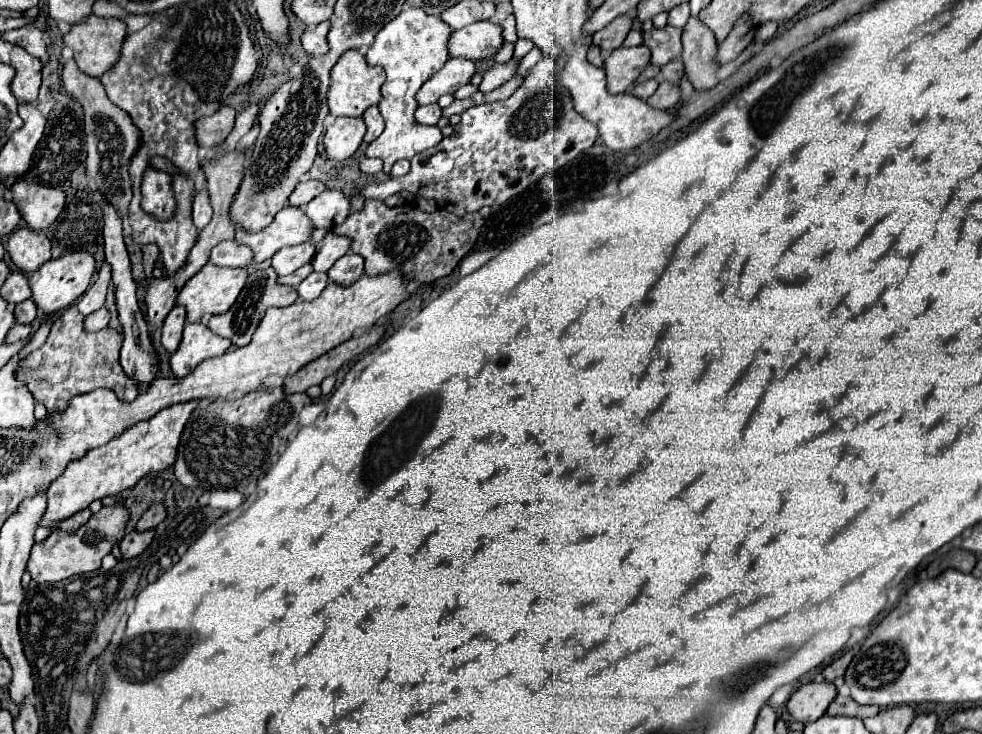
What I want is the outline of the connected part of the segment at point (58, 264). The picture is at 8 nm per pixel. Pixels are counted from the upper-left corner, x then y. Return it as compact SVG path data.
M79 250L79 252L69 252L63 254L59 258L51 258L47 260L41 268L39 268L39 276L37 280L31 284L33 290L33 300L37 304L37 308L43 314L55 314L57 310L69 308L71 304L75 304L75 300L87 290L87 286L91 284L91 276L95 272L95 260L89 252Z

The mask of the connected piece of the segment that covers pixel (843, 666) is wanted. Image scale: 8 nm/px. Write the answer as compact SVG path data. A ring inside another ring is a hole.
M849 650L849 652L841 654L837 660L833 660L829 666L825 666L825 668L823 668L823 676L825 676L825 680L831 682L831 684L835 684L837 688L841 688L841 686L843 686L845 670L847 670L847 666L849 666L853 654L855 654L855 652Z

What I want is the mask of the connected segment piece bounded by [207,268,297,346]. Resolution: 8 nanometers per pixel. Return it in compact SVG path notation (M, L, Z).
M273 268L257 270L257 272L249 274L247 284L245 284L245 288L241 290L237 302L235 302L225 314L221 314L221 316L211 316L209 322L207 322L207 326L209 326L215 334L219 334L219 336L223 336L223 338L229 338L235 346L243 346L243 344L249 344L249 342L251 342L251 336L255 334L255 330L257 330L261 318L265 316L265 310L267 310L267 308L273 308L273 306L279 306L279 308L291 306L295 300L297 300L297 290L291 288L291 286L279 286L279 284L277 284L277 274L275 274Z

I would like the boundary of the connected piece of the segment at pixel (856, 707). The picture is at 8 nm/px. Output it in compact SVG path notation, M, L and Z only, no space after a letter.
M837 696L827 710L827 714L843 714L843 716L855 716L855 718L875 716L877 712L879 712L879 706L861 706L849 696Z

